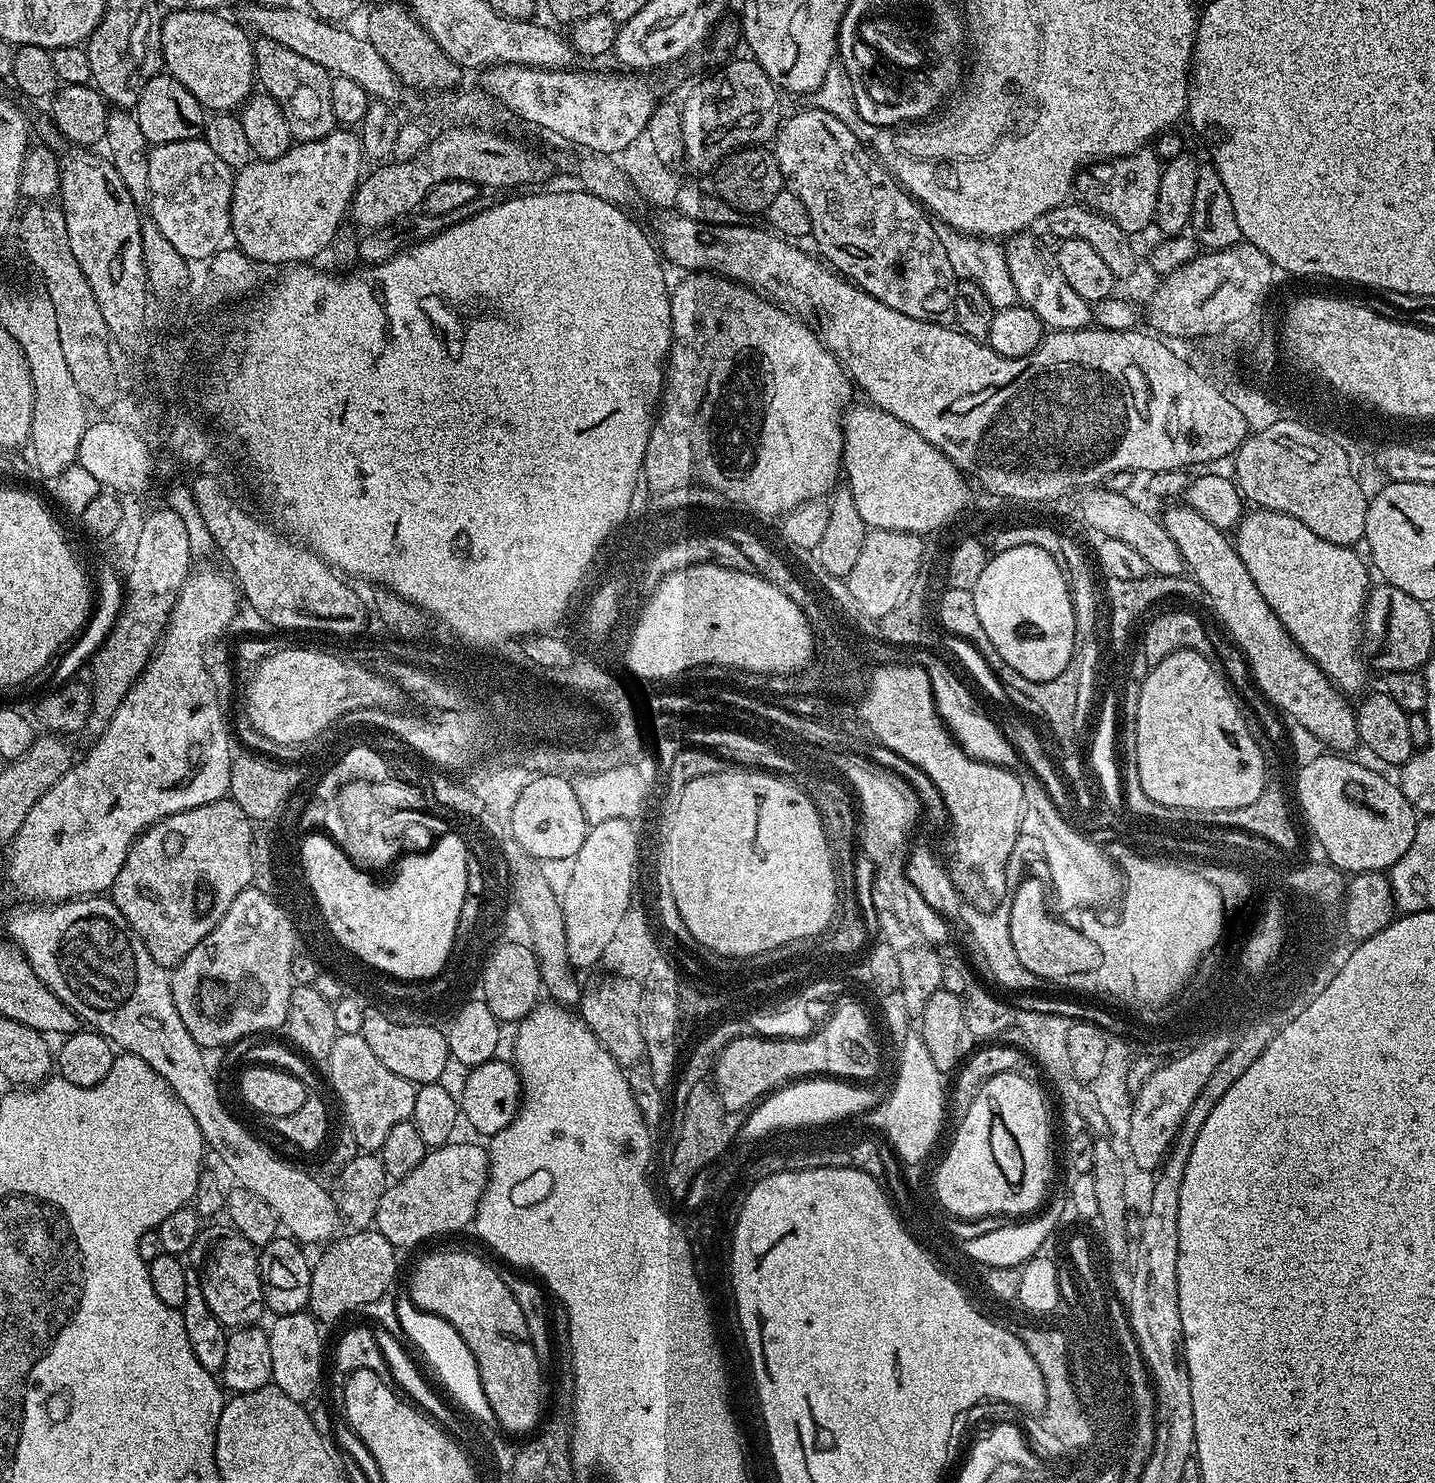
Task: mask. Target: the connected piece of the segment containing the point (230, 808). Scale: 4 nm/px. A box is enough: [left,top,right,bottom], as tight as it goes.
[110,798,248,965]

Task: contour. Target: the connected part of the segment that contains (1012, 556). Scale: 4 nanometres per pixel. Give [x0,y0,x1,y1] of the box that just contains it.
[973,545,1075,682]

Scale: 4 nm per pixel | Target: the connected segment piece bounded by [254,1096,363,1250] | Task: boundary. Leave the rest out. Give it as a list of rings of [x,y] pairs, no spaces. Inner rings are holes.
[[[322,1096],[320,1104],[324,1108],[324,1116],[326,1116],[326,1122],[330,1122],[330,1158],[304,1158],[304,1146],[296,1144],[292,1138],[288,1138],[280,1128],[276,1128],[276,1120],[282,1120],[282,1118],[288,1118],[288,1114],[270,1114],[264,1112],[264,1108],[259,1108],[254,1113],[254,1119],[256,1119],[256,1128],[254,1127],[254,1135],[258,1138],[258,1143],[261,1147],[265,1148],[265,1151],[272,1153],[272,1160],[280,1160],[281,1165],[292,1168],[293,1172],[297,1172],[297,1175],[304,1176],[305,1180],[311,1180],[312,1184],[316,1184],[317,1188],[320,1188],[321,1192],[324,1192],[332,1204],[333,1216],[335,1216],[335,1223],[333,1230],[328,1236],[323,1239],[316,1239],[311,1245],[313,1249],[323,1250],[334,1246],[336,1241],[344,1243],[349,1237],[351,1230],[354,1230],[354,1222],[346,1216],[346,1212],[340,1208],[338,1200],[336,1200],[336,1184],[340,1180],[340,1176],[344,1174],[344,1170],[354,1164],[356,1160],[360,1160],[360,1155],[363,1151],[357,1146],[355,1141],[355,1135],[353,1134],[352,1122],[349,1120],[348,1110],[344,1105],[342,1099],[338,1099],[333,1096]]]

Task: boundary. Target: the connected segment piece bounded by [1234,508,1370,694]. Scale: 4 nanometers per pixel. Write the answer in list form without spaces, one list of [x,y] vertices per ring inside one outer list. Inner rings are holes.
[[[1269,508],[1245,511],[1234,529],[1234,543],[1246,570],[1250,570],[1250,578],[1254,578],[1254,586],[1258,586],[1262,598],[1266,598],[1266,606],[1274,610],[1278,622],[1286,626],[1294,642],[1298,642],[1301,650],[1331,678],[1341,692],[1363,693],[1364,683],[1368,680],[1369,665],[1366,660],[1364,665],[1363,658],[1356,651],[1360,648],[1364,605],[1368,602],[1370,591],[1370,568],[1365,557],[1360,557],[1355,547],[1318,538],[1318,534],[1314,534],[1310,526],[1302,526],[1298,518],[1290,518],[1281,512],[1271,512]]]

